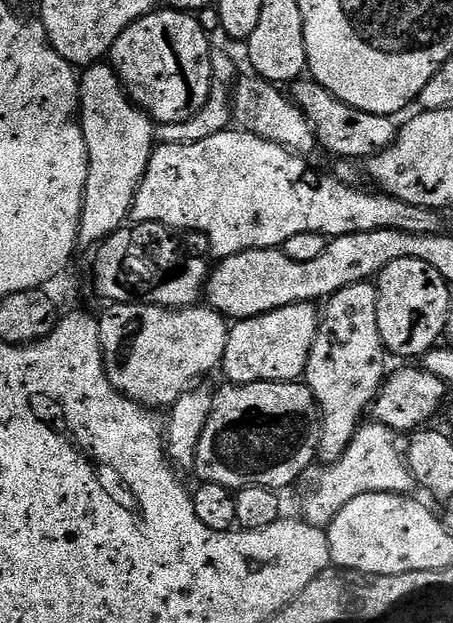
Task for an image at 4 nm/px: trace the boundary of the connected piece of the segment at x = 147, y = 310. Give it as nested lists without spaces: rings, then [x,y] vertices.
[[[112,303],[107,308],[98,317],[104,370],[113,389],[137,405],[170,407],[199,377],[221,368],[230,328],[223,313],[207,307],[167,309],[150,304]]]

